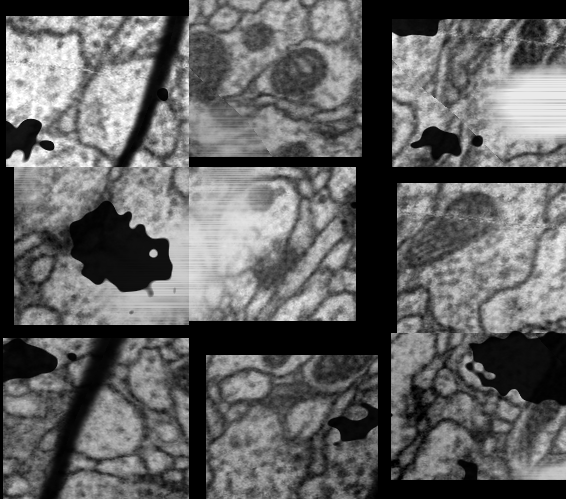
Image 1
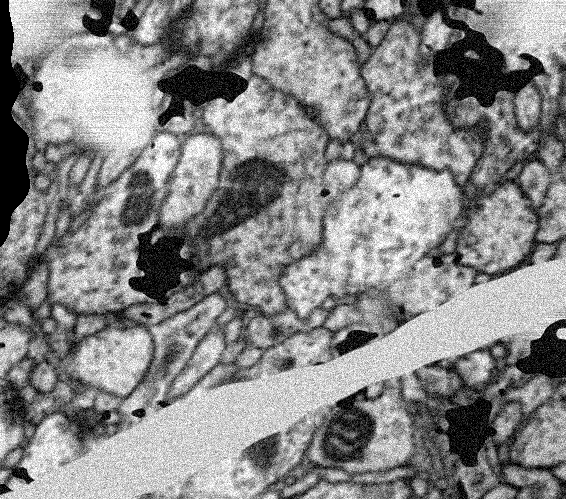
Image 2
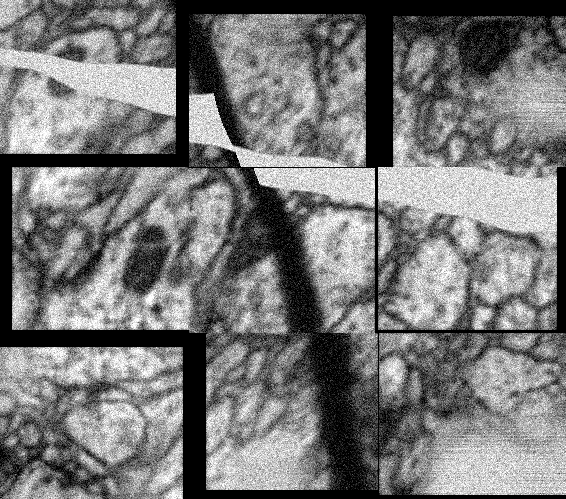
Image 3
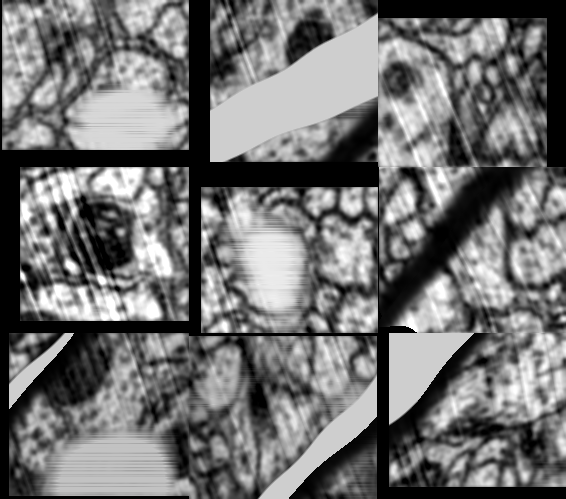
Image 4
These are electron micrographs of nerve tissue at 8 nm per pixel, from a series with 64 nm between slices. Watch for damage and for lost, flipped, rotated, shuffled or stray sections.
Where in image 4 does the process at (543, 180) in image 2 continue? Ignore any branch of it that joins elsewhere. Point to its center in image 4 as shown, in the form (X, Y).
(288, 216)

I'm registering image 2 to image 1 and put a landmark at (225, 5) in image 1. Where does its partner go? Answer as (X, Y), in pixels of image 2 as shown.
(248, 340)

